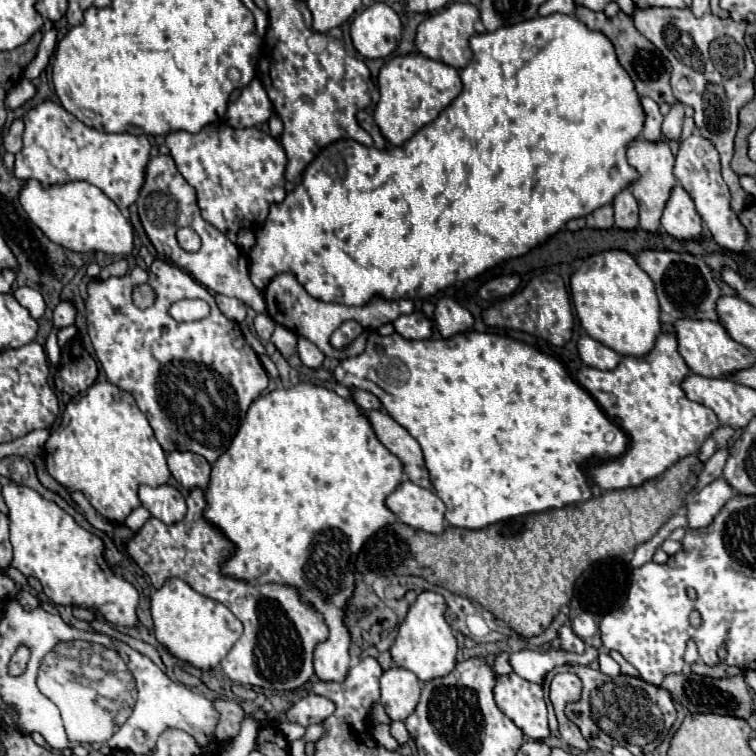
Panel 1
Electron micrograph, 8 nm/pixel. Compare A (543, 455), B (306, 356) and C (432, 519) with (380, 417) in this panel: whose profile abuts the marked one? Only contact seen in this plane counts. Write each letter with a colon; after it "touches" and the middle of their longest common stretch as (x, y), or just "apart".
A: touches (416, 442)
B: apart
C: touches (418, 484)

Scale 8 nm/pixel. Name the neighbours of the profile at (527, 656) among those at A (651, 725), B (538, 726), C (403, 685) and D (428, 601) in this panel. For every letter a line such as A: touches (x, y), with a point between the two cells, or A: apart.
A: touches (556, 667)
B: touches (526, 679)
C: apart
D: apart

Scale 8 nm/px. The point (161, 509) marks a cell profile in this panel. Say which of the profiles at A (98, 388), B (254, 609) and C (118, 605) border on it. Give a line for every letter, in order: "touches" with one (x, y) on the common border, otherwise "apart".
A: touches (150, 486)
B: touches (182, 517)
C: apart

